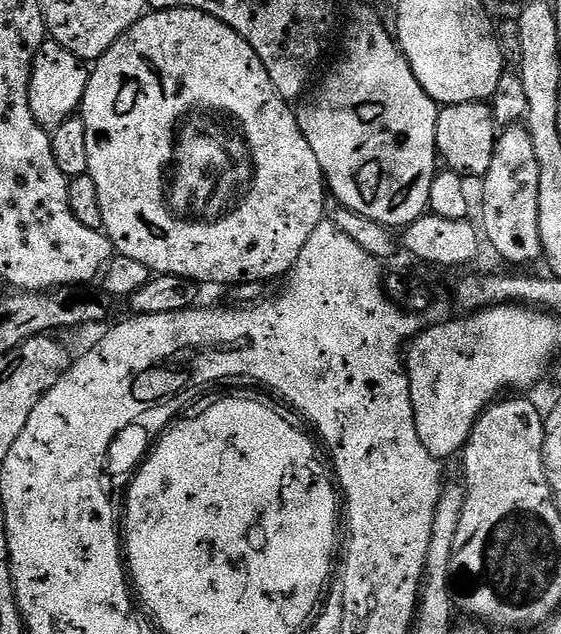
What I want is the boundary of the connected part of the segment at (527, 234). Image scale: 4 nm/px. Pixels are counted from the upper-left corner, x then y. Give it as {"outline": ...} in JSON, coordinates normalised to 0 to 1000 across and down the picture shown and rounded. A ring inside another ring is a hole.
{"outline":[[[932,196],[907,197],[884,218],[881,232],[881,251],[873,251],[873,270],[859,281],[863,292],[863,361],[859,355],[859,374],[865,382],[877,385],[877,393],[898,412],[907,412],[907,420],[920,421],[925,412],[957,412],[966,405],[966,371],[959,364],[959,251],[952,244],[952,226],[945,219],[939,202]]]}

